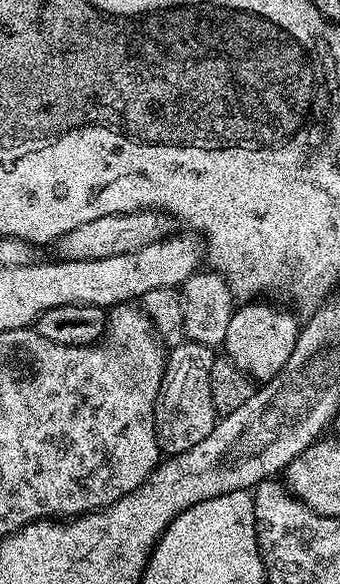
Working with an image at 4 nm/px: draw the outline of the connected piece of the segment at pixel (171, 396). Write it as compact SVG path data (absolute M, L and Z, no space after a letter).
M182 341L168 352L157 404L153 410L153 424L159 449L166 456L178 455L199 445L211 429L215 429L218 413L211 401L211 365L214 348L202 343Z

